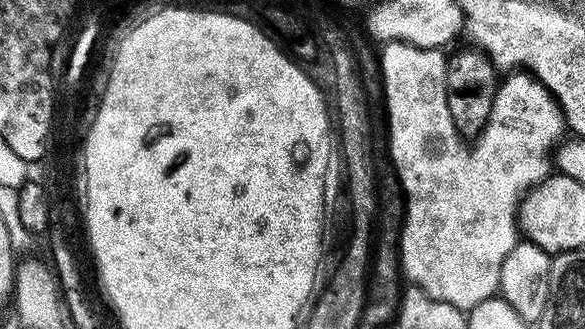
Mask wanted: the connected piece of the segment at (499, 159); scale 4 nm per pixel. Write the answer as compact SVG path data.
M391 41L381 46L380 78L389 82L390 101L384 107L384 113L390 116L390 157L394 160L394 169L398 172L401 192L406 193L406 213L404 209L404 224L400 238L400 268L407 278L410 277L417 288L423 289L432 299L440 299L444 303L452 303L452 307L469 311L477 304L483 303L499 292L500 271L504 267L504 259L508 259L508 251L518 244L520 230L518 228L518 211L526 196L536 185L541 185L552 173L552 154L557 150L568 126L566 116L558 105L557 99L534 78L533 73L514 71L510 77L501 82L498 94L492 107L492 115L481 133L473 138L474 145L469 149L467 142L456 131L456 123L452 123L452 111L448 111L448 95L446 94L446 63L447 54L442 49L421 49L403 41Z

